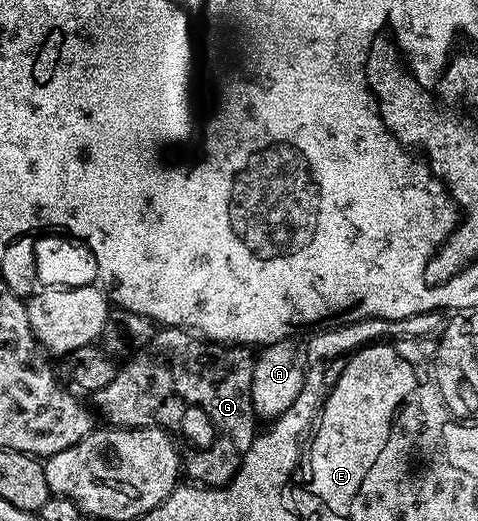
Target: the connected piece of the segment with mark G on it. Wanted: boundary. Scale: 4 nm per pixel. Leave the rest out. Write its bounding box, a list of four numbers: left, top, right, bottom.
[92,327,259,487]

